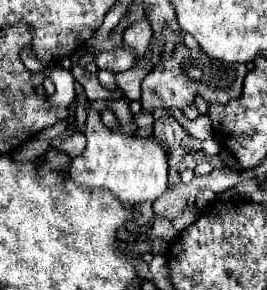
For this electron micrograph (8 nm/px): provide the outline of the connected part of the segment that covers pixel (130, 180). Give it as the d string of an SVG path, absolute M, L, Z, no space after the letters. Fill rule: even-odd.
M96 110L88 112L84 136L86 150L70 162L70 176L82 188L108 188L124 204L154 202L168 190L168 152L156 138L110 130L100 122Z

